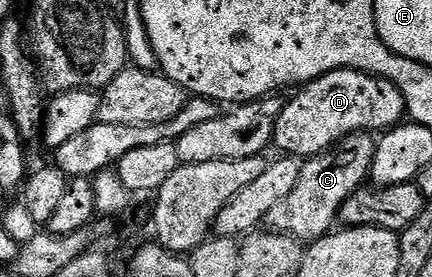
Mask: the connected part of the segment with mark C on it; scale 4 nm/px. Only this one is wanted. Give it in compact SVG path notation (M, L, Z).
M367 133L348 135L322 155L310 156L300 166L297 183L293 185L293 191L287 199L277 201L277 205L269 209L265 220L266 226L272 231L278 231L280 235L289 235L292 239L300 241L322 239L336 226L340 205L356 188L368 182L373 156L375 143L372 136Z

